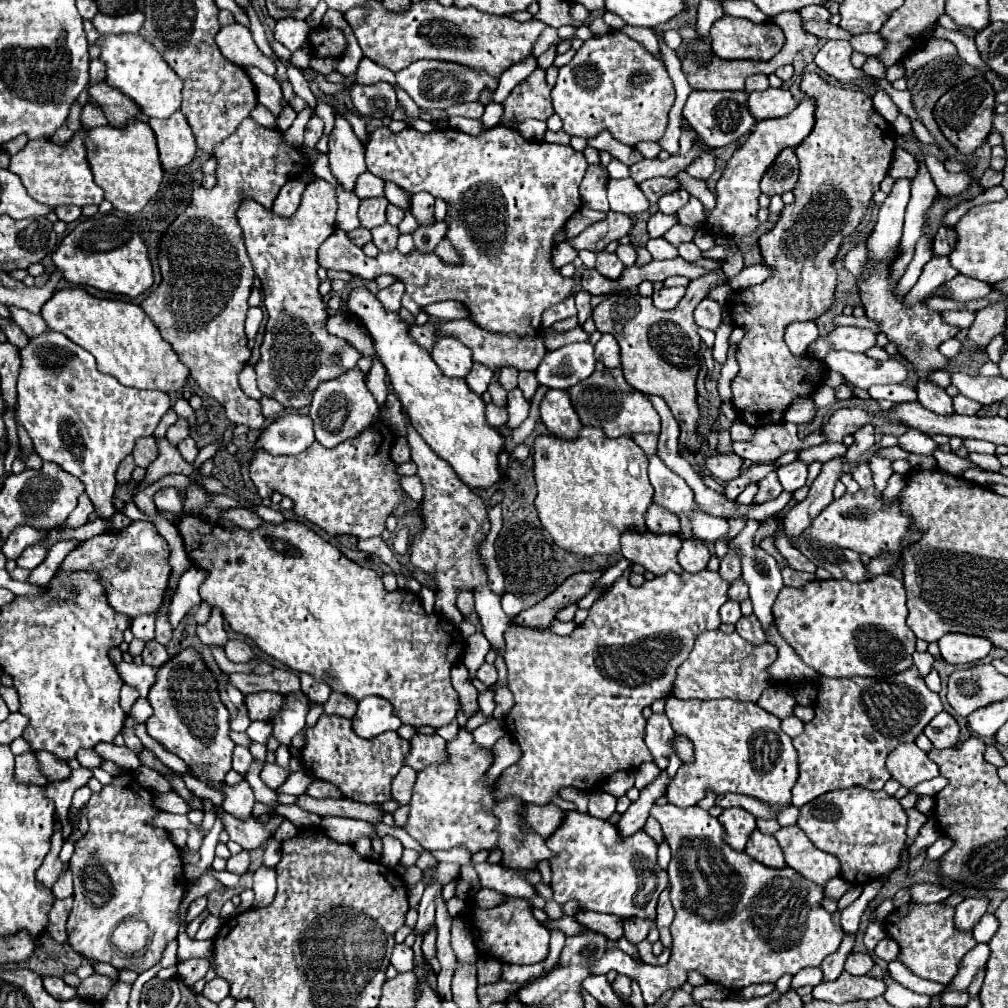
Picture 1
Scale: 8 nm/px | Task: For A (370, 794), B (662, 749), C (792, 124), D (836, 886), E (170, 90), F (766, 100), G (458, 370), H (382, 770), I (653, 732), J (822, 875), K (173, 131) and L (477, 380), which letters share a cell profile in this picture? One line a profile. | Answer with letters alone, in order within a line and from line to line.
A H
B I
C
D
E
F
G
J
K
L

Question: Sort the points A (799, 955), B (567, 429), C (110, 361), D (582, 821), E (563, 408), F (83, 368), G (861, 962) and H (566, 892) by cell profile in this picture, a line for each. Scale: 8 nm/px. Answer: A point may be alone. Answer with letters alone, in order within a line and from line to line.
A
B E
C
D H
F
G

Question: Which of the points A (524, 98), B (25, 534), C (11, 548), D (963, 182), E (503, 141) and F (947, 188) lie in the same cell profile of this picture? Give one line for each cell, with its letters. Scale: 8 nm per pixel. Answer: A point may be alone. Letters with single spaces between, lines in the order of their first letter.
A
B C
D F
E

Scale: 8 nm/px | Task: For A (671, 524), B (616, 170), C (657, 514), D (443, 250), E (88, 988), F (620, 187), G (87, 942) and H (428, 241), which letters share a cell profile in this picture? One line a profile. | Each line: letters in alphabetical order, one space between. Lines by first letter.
A C
B
D
E
F
G
H

